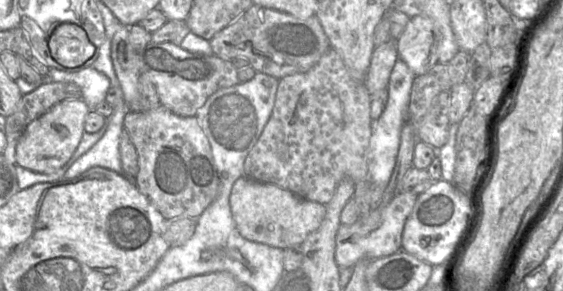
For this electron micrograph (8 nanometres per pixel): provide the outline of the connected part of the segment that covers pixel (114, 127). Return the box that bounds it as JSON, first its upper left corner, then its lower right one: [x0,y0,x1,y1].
[63,100,136,185]

